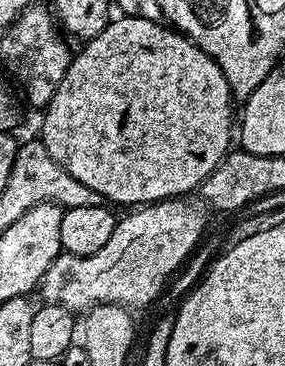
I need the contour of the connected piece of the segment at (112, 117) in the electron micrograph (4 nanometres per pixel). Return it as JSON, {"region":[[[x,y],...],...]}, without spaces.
{"region":[[[115,17],[95,38],[89,39],[82,51],[75,53],[66,69],[66,75],[60,80],[50,105],[45,107],[42,118],[42,134],[40,141],[48,148],[52,160],[68,172],[68,176],[76,176],[80,184],[88,184],[92,192],[100,192],[107,203],[119,202],[125,208],[137,208],[152,202],[165,202],[168,198],[182,198],[189,190],[197,191],[202,182],[214,171],[231,149],[230,129],[236,126],[236,110],[230,107],[232,95],[228,80],[224,80],[224,72],[199,46],[194,45],[184,34],[162,22],[140,20],[139,18]]]}

